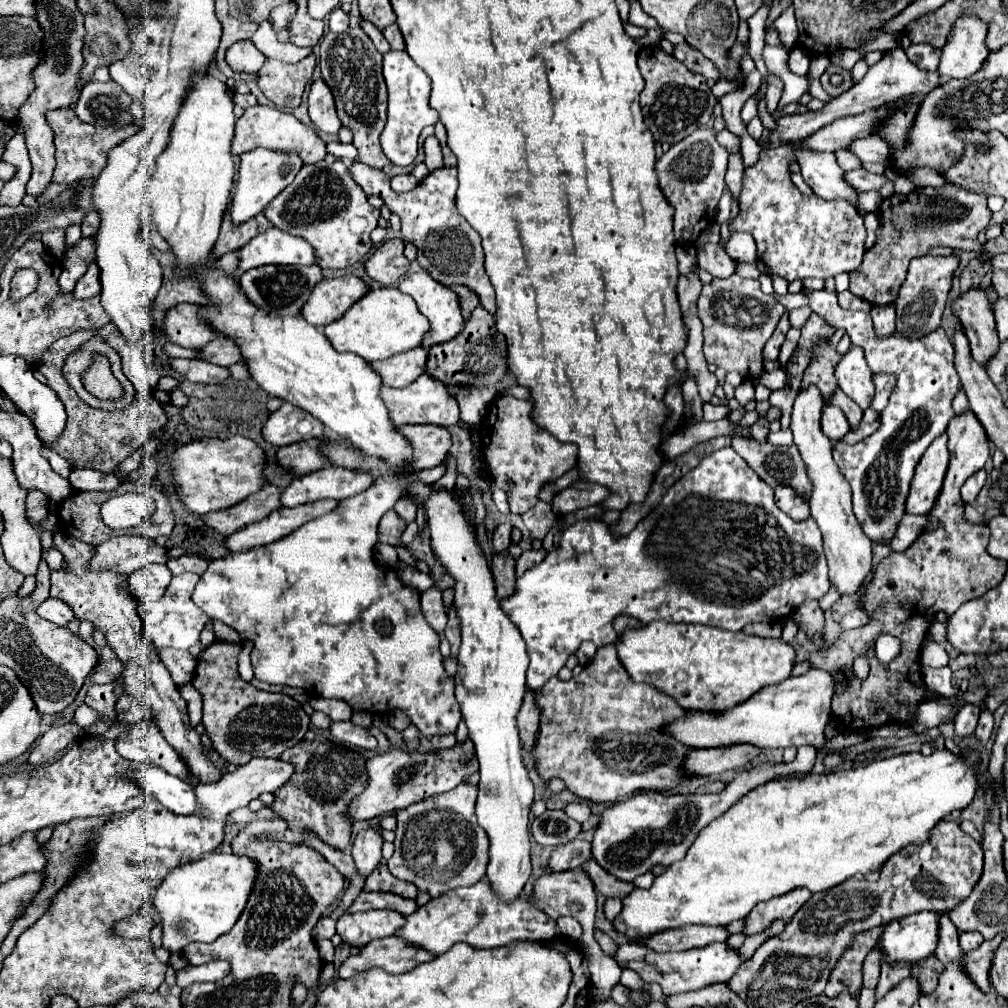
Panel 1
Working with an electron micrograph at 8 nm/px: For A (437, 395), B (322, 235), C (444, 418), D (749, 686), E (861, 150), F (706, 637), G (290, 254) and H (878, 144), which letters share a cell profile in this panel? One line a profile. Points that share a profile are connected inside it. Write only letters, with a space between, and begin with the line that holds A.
A C
B
D F
E H
G

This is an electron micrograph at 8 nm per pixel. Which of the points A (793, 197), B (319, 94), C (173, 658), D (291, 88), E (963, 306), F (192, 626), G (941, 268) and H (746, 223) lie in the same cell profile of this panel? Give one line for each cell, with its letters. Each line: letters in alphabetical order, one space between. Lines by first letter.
A H
B
C
D
E
F
G

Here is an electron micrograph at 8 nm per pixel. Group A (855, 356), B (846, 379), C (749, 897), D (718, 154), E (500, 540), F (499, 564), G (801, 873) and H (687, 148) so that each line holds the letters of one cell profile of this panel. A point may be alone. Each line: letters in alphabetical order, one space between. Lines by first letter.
A B
C G
D H
E
F

